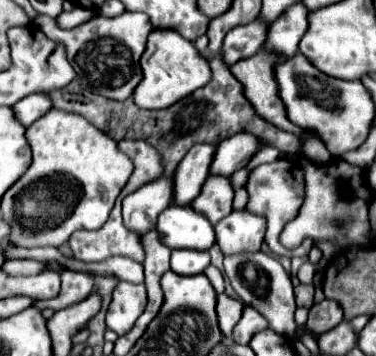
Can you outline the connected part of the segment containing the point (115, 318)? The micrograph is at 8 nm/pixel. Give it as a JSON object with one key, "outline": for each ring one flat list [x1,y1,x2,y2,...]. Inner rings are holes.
{"outline":[[121,281,113,291,113,301,107,311,107,329,115,331,117,335,125,335,133,327,137,317,143,313,145,303,145,285]]}

